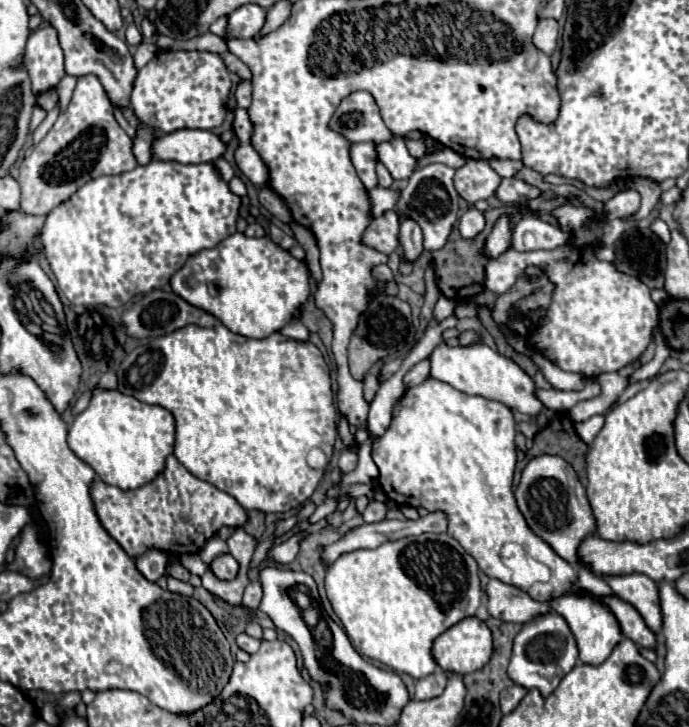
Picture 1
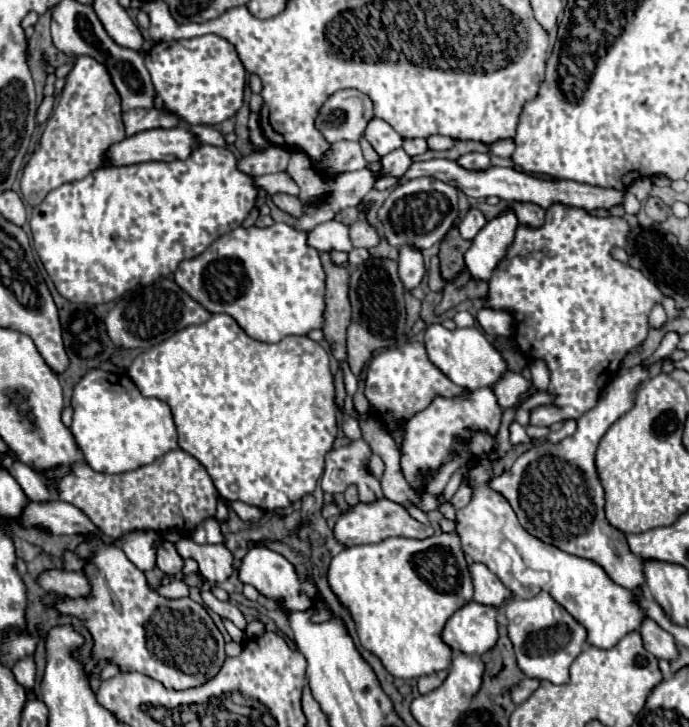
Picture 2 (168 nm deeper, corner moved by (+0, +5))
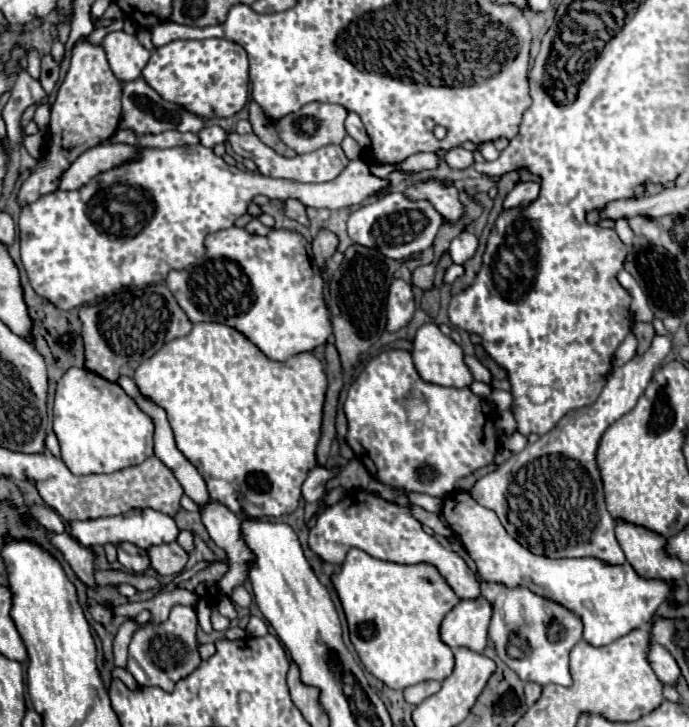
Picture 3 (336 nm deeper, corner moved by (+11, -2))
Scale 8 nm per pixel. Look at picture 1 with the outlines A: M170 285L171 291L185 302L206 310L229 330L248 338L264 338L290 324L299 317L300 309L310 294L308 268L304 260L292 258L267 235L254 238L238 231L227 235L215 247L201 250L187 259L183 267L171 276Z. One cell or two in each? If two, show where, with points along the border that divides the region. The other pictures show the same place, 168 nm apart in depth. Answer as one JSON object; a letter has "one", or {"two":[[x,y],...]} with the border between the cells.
{"A":"one"}

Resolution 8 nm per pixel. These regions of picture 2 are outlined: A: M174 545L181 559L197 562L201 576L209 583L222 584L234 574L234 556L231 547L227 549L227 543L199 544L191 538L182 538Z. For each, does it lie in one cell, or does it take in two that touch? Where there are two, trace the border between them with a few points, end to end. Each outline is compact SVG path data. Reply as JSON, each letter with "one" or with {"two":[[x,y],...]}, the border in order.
{"A":"one"}

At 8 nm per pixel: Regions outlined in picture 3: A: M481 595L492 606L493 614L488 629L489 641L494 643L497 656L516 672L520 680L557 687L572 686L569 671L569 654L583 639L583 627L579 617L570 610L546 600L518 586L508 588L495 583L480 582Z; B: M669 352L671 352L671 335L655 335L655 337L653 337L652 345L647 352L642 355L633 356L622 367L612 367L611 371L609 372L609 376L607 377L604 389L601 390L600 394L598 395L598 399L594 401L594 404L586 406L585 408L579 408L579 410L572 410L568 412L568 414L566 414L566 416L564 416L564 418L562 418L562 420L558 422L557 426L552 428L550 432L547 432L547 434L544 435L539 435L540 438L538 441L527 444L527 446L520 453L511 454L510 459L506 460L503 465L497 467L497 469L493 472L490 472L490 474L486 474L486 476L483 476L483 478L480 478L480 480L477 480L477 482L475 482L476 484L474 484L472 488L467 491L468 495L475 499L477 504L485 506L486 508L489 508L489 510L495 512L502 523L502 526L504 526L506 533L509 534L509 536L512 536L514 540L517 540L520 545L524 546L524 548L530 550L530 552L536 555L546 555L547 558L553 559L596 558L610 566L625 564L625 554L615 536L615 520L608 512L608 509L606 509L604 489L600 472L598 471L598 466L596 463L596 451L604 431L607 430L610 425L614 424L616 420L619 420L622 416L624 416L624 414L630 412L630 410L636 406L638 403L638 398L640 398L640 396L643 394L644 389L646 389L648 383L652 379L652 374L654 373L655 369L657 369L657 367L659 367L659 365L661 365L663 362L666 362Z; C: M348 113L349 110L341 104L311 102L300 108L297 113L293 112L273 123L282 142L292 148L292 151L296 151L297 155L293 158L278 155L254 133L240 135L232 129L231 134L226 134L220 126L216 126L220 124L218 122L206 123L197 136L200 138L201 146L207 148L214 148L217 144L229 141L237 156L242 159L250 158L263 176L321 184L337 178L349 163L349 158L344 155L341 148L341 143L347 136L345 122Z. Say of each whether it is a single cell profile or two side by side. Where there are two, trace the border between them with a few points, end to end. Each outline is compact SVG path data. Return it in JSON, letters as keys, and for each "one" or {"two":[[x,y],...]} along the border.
{"A":"one","B":"one","C":{"two":[[340,145],[324,145],[297,155]]}}

